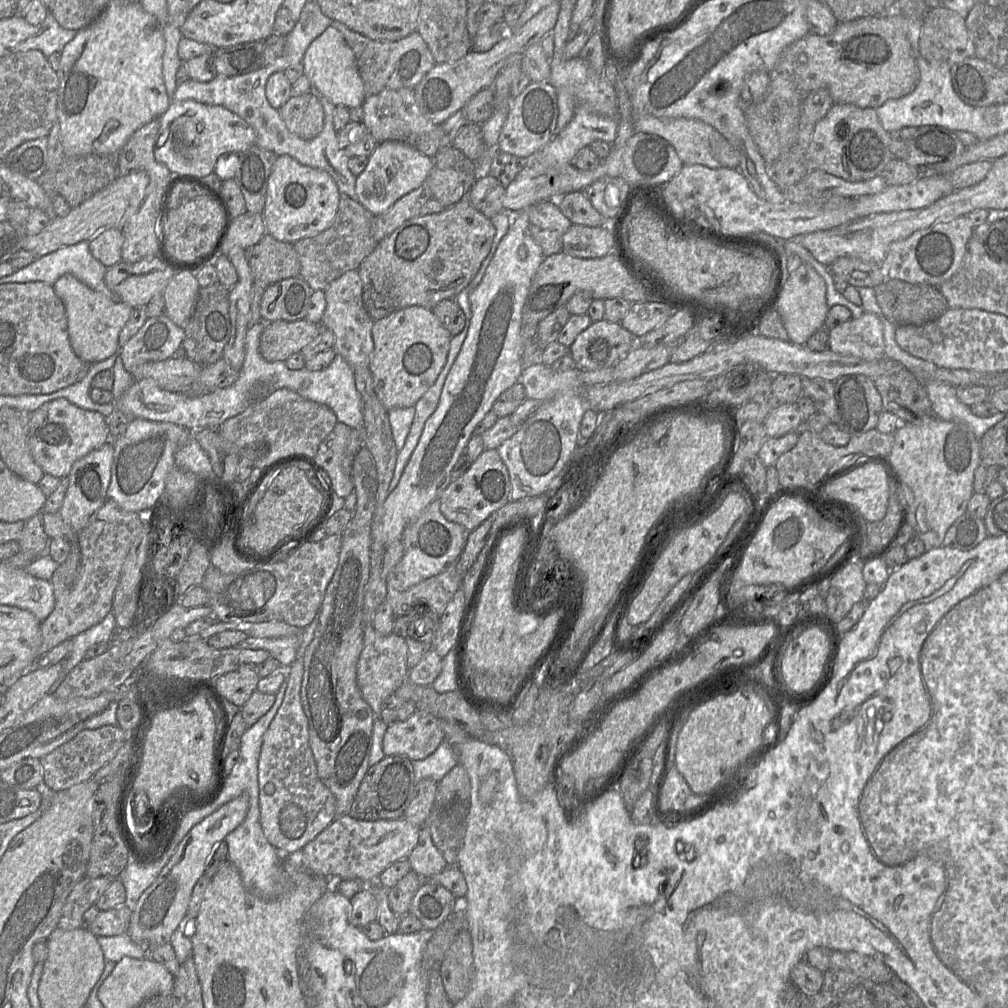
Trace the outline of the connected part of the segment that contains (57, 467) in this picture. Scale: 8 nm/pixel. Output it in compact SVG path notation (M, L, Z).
M58 398L45 403L30 414L28 446L35 462L44 473L58 479L68 477L72 465L91 451L110 441L106 417L97 411L85 410Z

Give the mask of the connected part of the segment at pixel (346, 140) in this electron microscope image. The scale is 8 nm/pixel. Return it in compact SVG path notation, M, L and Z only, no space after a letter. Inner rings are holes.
M349 122L337 135L339 146L348 157L369 157L378 145L362 123Z

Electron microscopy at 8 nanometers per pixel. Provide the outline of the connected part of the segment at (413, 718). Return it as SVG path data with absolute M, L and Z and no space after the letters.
M416 710L405 721L388 725L382 742L385 756L423 760L444 740L440 720L429 713Z

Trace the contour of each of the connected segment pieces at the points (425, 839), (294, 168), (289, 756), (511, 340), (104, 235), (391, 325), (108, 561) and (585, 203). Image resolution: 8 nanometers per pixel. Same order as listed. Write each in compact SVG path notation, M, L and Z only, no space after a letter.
M426 826L420 827L417 844L407 859L411 870L422 879L429 879L442 872L448 866L444 857L433 843L430 831Z
M280 155L269 176L262 212L266 231L277 240L289 243L316 236L333 224L340 196L339 188L328 172L303 165L291 156Z
M297 656L290 667L283 702L263 736L258 762L261 827L282 855L301 851L337 818L335 797L319 778L309 745L308 720L300 698L303 673L303 658Z
M524 209L521 212L512 215L512 222L509 227L507 234L502 238L500 241L497 250L488 265L486 272L482 278L480 284L475 288L475 290L470 294L470 305L472 310L472 319L470 322L470 327L468 330L468 334L462 348L455 359L454 364L452 365L447 378L445 380L444 386L442 388L442 392L440 395L439 402L435 411L428 417L426 420L418 443L413 450L404 470L399 479L397 486L388 493L386 500L384 501L382 507L377 509L377 500L376 500L376 509L375 515L373 517L372 526L371 526L371 539L372 543L381 543L381 544L390 544L395 540L401 540L402 534L406 526L416 519L424 510L425 508L436 498L439 498L442 491L449 485L452 481L450 480L450 472L457 462L458 458L460 457L463 449L467 445L470 437L473 435L473 430L475 426L484 418L484 416L491 411L493 404L497 400L497 398L508 388L510 388L514 383L520 380L520 376L522 374L523 365L522 365L522 350L523 350L523 343L521 337L521 330L523 327L523 308L526 302L526 298L532 283L532 280L543 262L545 256L542 251L542 248L535 242L533 237L530 234L529 230L529 218L527 214L527 209Z
M107 228L89 240L89 249L94 258L109 268L122 261L123 232L120 228Z
M420 306L406 307L374 321L374 349L368 368L375 394L384 408L390 410L415 405L434 384L445 365L452 337L432 309Z
M109 500L90 518L88 524L77 533L81 563L72 585L61 580L61 573L54 572L51 582L54 588L55 607L41 622L42 643L40 656L81 632L101 622L112 610L114 592L129 550L144 527L143 513L126 511L114 500Z
M584 191L564 195L557 200L557 205L572 224L590 227L607 225L607 221L593 207Z

